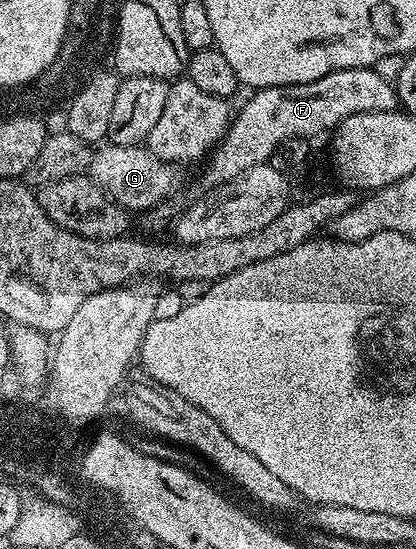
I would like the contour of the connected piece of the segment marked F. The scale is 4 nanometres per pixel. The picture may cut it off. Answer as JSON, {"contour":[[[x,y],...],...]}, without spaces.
{"contour":[[[348,67],[342,71],[332,71],[315,81],[306,83],[292,83],[286,87],[263,87],[252,92],[253,95],[241,108],[236,108],[229,124],[229,130],[225,132],[225,138],[221,140],[216,151],[208,160],[209,165],[201,175],[201,191],[210,192],[213,188],[223,186],[224,183],[234,181],[241,174],[261,164],[268,164],[271,153],[283,141],[288,139],[309,139],[313,135],[321,135],[332,132],[340,123],[347,121],[355,113],[383,113],[384,111],[396,111],[397,88],[392,83],[383,81],[379,73],[375,73],[372,67]]]}

